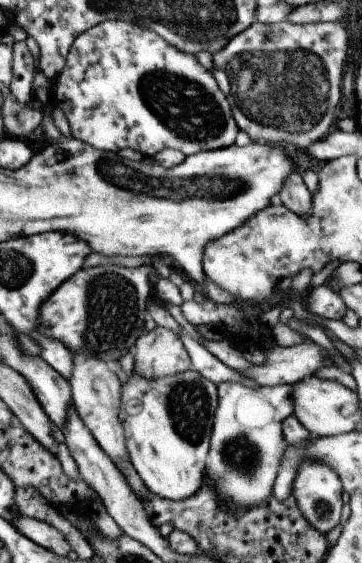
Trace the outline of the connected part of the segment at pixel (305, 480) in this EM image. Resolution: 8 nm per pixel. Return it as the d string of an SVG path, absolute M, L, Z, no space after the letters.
M306 461L300 465L296 481L294 481L294 489L292 495L298 501L300 511L304 513L304 517L310 521L310 525L314 529L318 529L320 533L327 535L334 527L340 525L340 517L342 517L342 492L344 490L343 479L336 469L332 469L330 465L322 463L322 461Z

